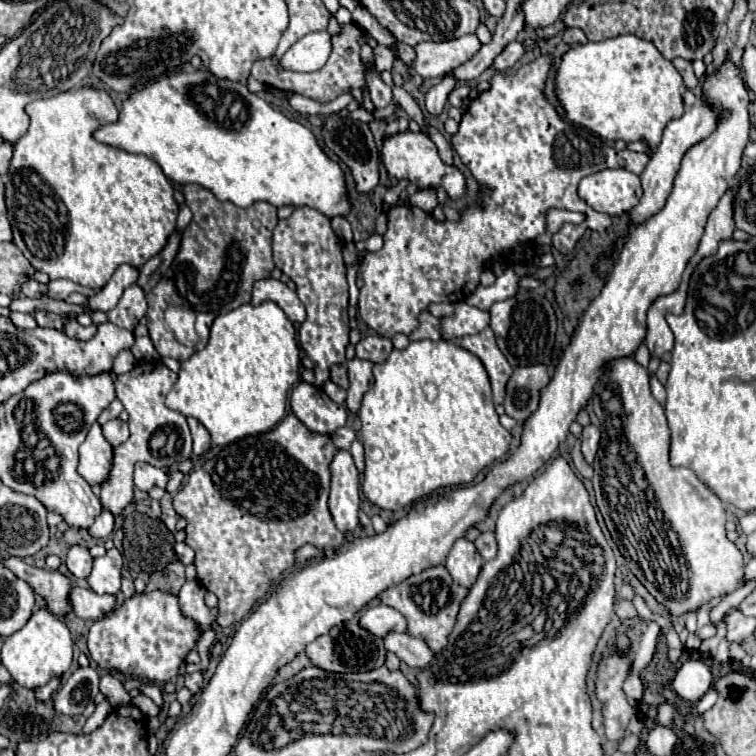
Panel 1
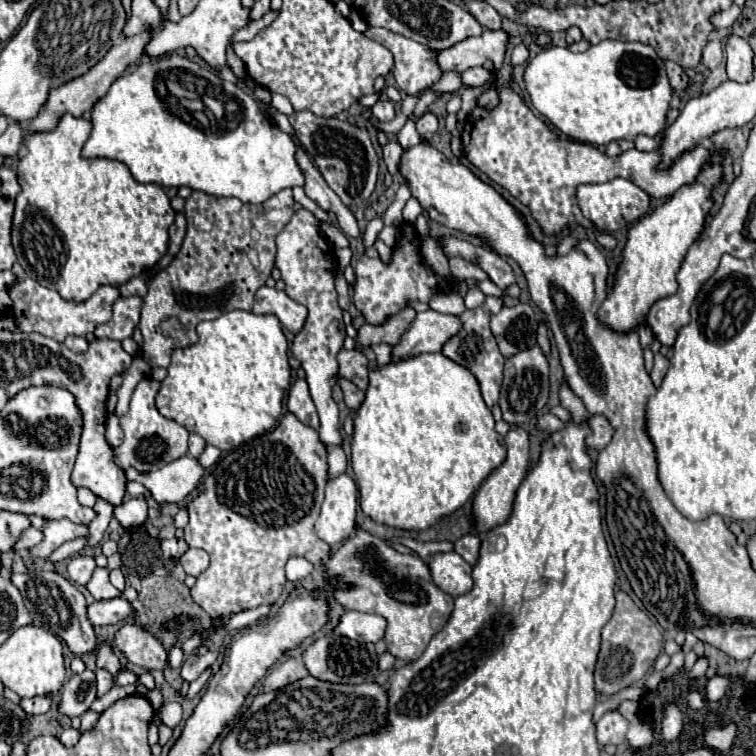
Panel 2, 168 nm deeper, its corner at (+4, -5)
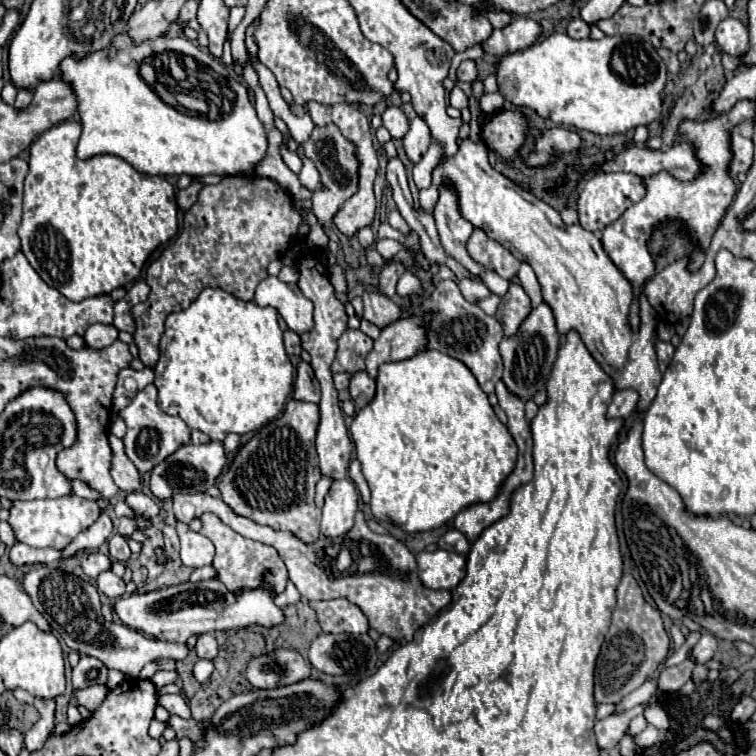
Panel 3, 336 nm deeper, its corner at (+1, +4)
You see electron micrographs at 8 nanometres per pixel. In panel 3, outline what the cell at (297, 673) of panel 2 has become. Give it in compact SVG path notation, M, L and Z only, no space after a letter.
M276 649L270 655L262 655L262 657L252 659L250 665L248 665L248 669L246 669L246 677L252 683L252 687L256 687L256 689L284 687L284 685L298 683L298 681L310 677L310 663L298 651L292 651L292 649Z

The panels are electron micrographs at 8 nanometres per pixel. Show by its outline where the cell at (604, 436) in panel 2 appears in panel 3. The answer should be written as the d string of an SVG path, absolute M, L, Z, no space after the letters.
M624 389L624 391L614 393L614 399L608 407L606 417L608 419L628 419L636 407L636 401L638 401L638 395L632 389Z

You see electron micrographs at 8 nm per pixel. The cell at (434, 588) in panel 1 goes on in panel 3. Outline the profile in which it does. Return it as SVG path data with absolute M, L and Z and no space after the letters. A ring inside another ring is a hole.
M206 493L174 495L172 505L174 505L176 519L182 523L190 523L194 517L202 515L204 511L212 511L240 535L276 547L278 555L288 567L290 581L296 585L302 597L306 597L308 601L338 599L338 597L352 601L364 611L372 629L376 629L380 635L388 635L398 645L410 643L416 629L426 625L434 615L438 615L452 601L450 591L436 591L424 587L418 577L416 557L408 551L408 547L392 535L374 533L366 525L362 511L356 513L356 523L344 537L336 537L336 539L320 537L316 543L306 545L300 543L292 533L272 531L270 527L256 525L250 519L238 517L236 513L232 513L232 509L226 503L222 503L222 499L208 497ZM340 553L350 555L350 563L346 559L340 559Z

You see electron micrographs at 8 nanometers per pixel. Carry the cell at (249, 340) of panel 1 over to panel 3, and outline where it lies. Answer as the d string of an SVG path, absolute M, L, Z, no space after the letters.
M210 287L186 311L168 315L154 373L160 409L168 415L178 415L190 429L204 431L214 441L222 441L230 433L254 433L276 419L284 411L294 383L294 369L284 351L278 313L272 307L258 307L254 301L244 303L222 289Z

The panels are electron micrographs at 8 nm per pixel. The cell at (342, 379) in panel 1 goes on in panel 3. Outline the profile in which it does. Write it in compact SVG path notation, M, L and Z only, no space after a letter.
M360 371L360 373L352 375L352 379L350 379L350 397L352 397L352 401L358 409L366 407L372 401L374 393L376 393L376 383L366 371Z

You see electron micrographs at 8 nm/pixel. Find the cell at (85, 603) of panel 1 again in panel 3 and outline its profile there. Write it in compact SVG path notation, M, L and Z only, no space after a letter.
M216 579L198 581L198 583L188 581L168 589L150 591L150 593L122 595L114 601L112 609L124 625L170 643L184 643L190 635L198 635L198 633L240 629L240 627L252 627L252 625L272 627L284 621L284 613L274 605L272 591L268 587L230 593Z

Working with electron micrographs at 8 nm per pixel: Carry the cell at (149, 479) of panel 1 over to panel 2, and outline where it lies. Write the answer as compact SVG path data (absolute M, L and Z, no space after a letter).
M183 456L157 472L139 474L137 480L151 492L153 500L163 506L183 502L191 492L197 490L203 474L205 468L197 458Z

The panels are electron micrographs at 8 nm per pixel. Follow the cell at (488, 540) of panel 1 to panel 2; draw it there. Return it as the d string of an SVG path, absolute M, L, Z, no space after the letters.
M465 534L465 536L461 536L459 540L453 542L453 550L469 564L477 562L479 546L481 546L481 540L479 540L477 534Z

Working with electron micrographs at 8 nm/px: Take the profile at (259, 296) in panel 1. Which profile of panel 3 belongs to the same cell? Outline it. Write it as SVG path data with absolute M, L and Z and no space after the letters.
M266 277L256 289L254 301L260 307L274 307L286 325L296 333L304 333L314 327L312 301L300 295L296 285L282 283L278 277Z

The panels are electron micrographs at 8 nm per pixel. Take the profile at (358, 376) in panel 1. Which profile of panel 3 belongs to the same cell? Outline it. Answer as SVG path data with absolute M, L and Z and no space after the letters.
M346 331L337 341L338 348L332 363L333 374L346 372L350 374L364 371L364 359L372 351L372 339L362 331Z

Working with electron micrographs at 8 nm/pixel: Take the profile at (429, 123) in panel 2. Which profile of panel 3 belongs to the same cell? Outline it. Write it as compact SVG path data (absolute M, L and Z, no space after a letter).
M422 117L410 119L410 129L404 137L404 147L412 163L418 163L430 145L430 127Z

